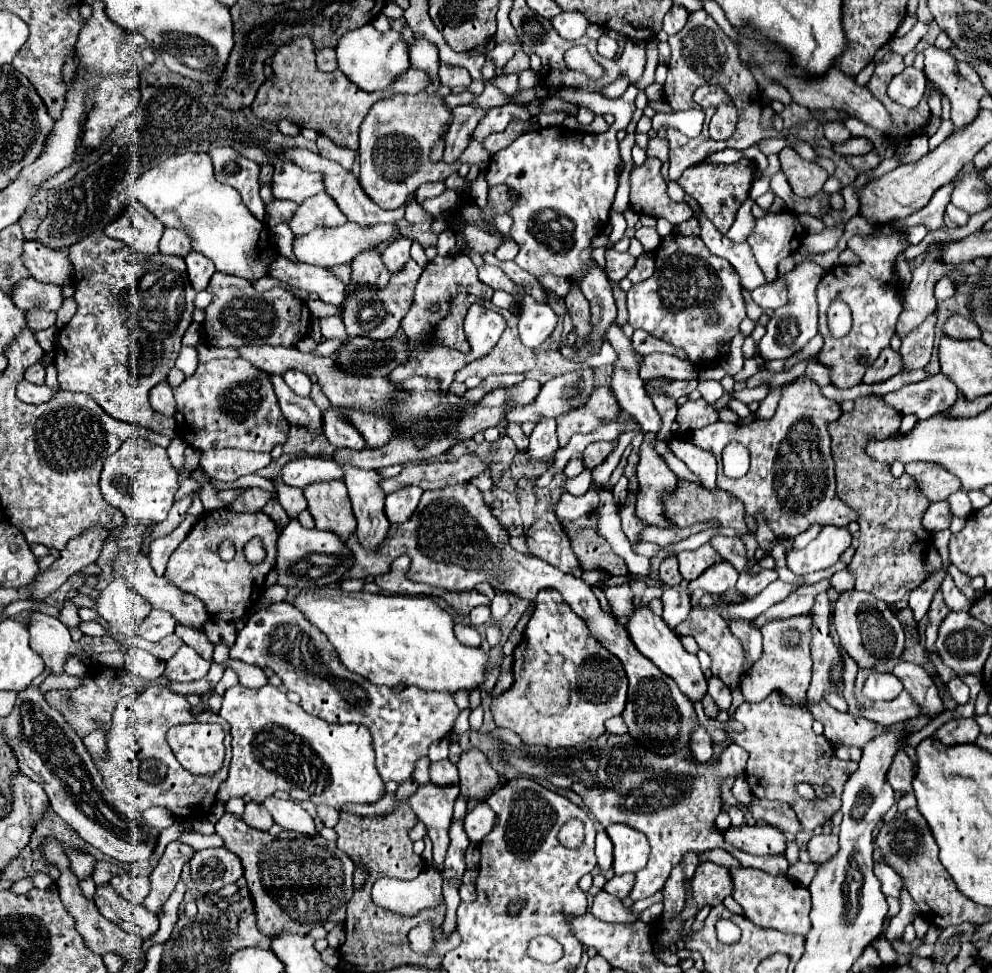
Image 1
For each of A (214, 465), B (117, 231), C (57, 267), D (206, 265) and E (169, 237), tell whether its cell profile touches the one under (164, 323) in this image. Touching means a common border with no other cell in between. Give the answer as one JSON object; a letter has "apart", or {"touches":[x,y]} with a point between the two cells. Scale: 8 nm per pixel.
{"A":"apart","B":{"touches":[128,246]},"C":{"touches":[70,265]},"D":{"touches":[187,276]},"E":{"touches":[171,255]}}

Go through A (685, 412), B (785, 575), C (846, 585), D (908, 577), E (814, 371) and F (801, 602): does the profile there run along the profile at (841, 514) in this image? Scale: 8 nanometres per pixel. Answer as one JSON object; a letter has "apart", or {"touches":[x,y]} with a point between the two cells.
{"A":{"touches":[701,427]},"B":"apart","C":"apart","D":{"touches":[834,469]},"E":{"touches":[810,380]},"F":"apart"}

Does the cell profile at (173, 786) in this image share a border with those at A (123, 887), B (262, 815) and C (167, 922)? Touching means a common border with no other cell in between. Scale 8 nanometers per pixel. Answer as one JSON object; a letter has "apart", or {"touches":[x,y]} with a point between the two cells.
{"A":"apart","B":"apart","C":"apart"}

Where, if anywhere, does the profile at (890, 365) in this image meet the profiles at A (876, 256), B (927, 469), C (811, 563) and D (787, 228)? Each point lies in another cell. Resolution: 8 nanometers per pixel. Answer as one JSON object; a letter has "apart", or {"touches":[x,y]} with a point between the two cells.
{"A":{"touches":[872,363]},"B":"apart","C":"apart","D":"apart"}

